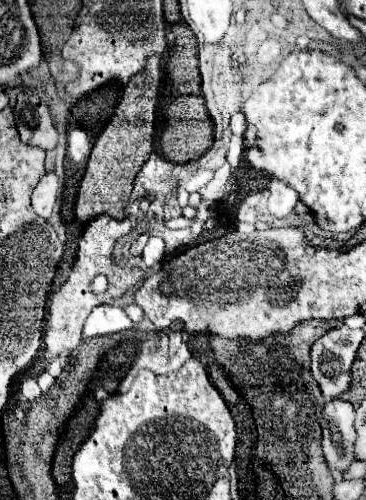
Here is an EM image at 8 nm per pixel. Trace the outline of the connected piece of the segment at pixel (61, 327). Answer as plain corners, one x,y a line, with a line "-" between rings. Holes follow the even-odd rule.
99,214
85,224
71,272
63,282
63,286
57,292
53,292
47,302
47,328
44,328
43,340
44,349
47,348
53,356
59,356
61,352
73,352
81,344
85,318
95,306
109,304
115,298
121,298
123,294
133,290
139,282
143,282
145,274
141,268
137,266
123,268
115,264
113,258
113,248
117,238
129,234
135,226
137,226
137,216
127,216
123,222
119,222
109,214
-
95,274
105,274
105,276
99,275
95,278
-
91,278
95,278
92,283

